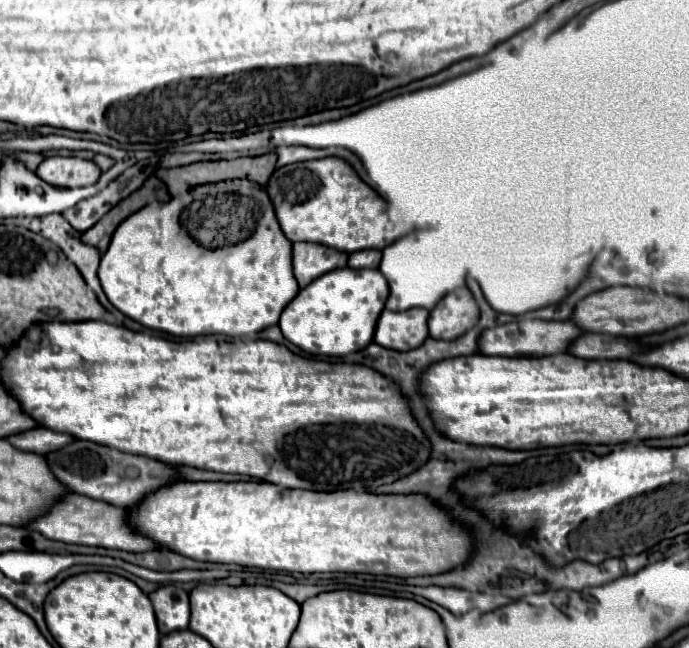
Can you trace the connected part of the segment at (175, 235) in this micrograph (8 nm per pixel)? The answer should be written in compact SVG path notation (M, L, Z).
M260 192L264 200L264 216L252 232L252 240L244 244L232 244L232 248L220 248L220 252L208 252L200 244L192 244L180 228L180 208L184 208L184 194L172 198L166 204L152 202L142 210L128 216L114 232L112 242L102 256L98 278L104 294L122 314L140 322L146 328L162 330L174 336L198 336L198 334L226 334L244 336L260 332L278 324L284 306L298 294L298 282L292 272L292 242L284 236L270 196Z

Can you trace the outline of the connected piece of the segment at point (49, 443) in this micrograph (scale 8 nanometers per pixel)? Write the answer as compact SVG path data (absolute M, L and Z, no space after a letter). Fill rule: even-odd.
M34 428L24 434L10 436L8 442L20 450L36 452L36 454L48 454L56 448L64 448L64 444L72 444L72 436L56 436L56 432L48 432L46 428Z

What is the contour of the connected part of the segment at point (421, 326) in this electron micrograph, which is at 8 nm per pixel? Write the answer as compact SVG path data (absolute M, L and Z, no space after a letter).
M410 308L404 312L384 310L378 320L374 342L384 348L400 352L418 348L428 336L426 322L428 322L426 308Z

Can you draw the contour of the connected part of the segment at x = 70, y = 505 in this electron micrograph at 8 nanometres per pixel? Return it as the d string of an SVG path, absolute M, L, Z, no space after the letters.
M80 494L64 496L46 516L38 518L30 524L46 538L68 542L68 544L86 544L86 546L100 546L100 548L116 548L126 552L148 552L156 550L156 544L148 540L148 536L136 536L132 528L128 528L128 520L124 522L124 508L104 504L102 500L92 500Z

